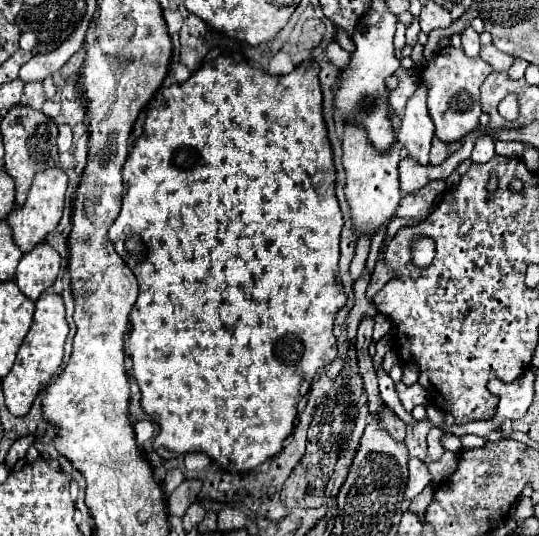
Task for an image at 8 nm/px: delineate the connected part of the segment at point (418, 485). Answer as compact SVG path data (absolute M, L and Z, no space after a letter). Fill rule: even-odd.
M410 458L408 462L408 470L410 470L410 476L408 476L408 486L406 486L406 498L416 498L426 486L430 486L432 478L430 478L430 472L426 468L426 464L418 458Z

